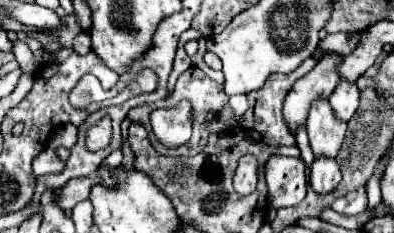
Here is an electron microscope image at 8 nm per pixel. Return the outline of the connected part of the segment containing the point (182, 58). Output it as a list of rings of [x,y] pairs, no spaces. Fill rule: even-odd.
[[[176,51],[176,59],[174,59],[174,69],[172,69],[172,73],[170,73],[170,77],[168,77],[168,95],[174,91],[174,85],[176,85],[176,79],[186,71],[186,69],[190,69],[192,67],[192,63],[190,63],[190,57],[188,57],[188,53],[184,51],[184,53],[180,53],[178,55],[178,51]]]

